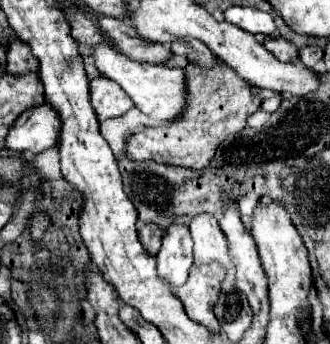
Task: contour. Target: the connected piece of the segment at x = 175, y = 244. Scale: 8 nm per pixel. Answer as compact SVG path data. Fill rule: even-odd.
M172 225L164 231L162 247L156 255L160 279L176 289L186 283L192 267L192 239L190 231L182 225Z

